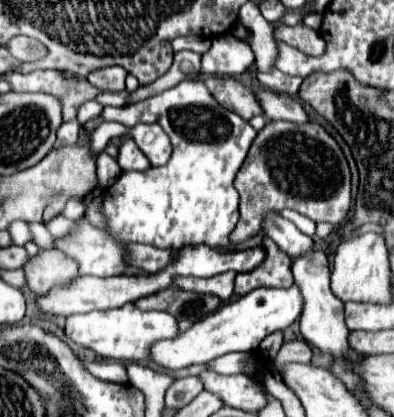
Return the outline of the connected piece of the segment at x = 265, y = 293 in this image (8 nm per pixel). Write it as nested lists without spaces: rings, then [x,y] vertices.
[[[297,285],[289,289],[259,287],[235,301],[221,305],[213,315],[207,315],[205,319],[193,323],[187,331],[177,335],[177,339],[163,339],[161,343],[155,343],[149,349],[149,363],[175,371],[195,363],[197,365],[207,363],[231,351],[253,351],[269,333],[281,331],[289,327],[295,319],[299,319],[301,309],[303,309],[303,297]]]

